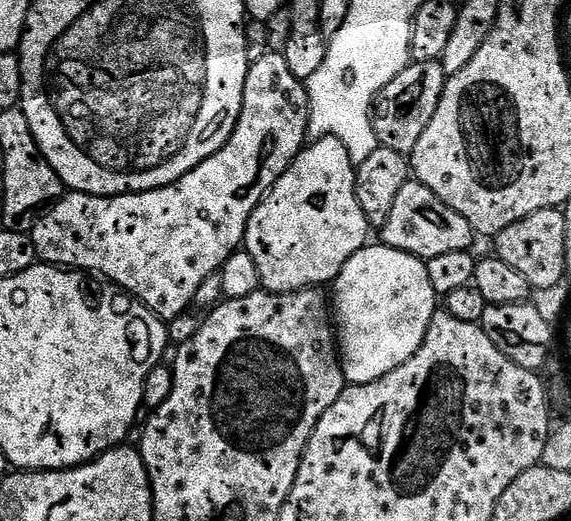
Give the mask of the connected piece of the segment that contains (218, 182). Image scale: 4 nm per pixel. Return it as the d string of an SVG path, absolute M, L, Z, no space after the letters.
M268 53L251 63L244 81L244 101L234 134L215 155L208 156L184 177L155 191L135 191L132 195L89 195L83 191L63 194L57 203L38 216L32 232L39 260L63 269L93 273L127 295L139 299L163 321L185 314L209 275L217 276L233 251L243 246L246 226L252 213L274 182L290 168L290 163L307 146L310 98L306 84L288 69L285 54Z

